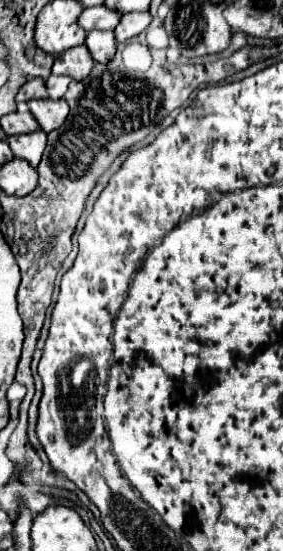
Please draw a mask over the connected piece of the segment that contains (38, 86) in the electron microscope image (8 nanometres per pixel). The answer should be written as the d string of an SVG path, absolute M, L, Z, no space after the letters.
M43 78L27 82L17 94L17 100L23 100L23 102L29 102L33 98L47 98L47 88L45 88L45 80Z

